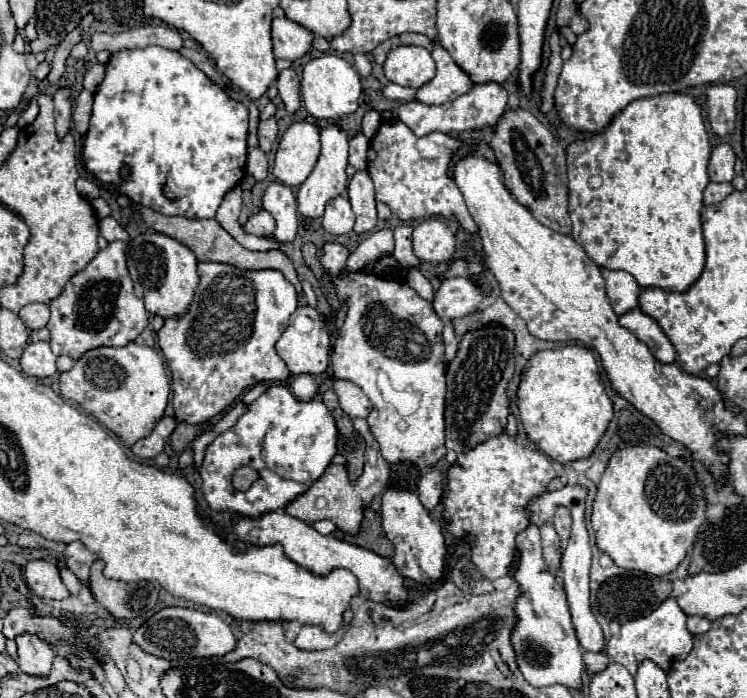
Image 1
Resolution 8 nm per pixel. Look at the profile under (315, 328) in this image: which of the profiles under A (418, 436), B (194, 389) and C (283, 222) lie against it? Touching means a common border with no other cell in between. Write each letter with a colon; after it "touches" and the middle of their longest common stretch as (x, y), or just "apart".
A: touches (329, 354)
B: touches (278, 340)
C: apart

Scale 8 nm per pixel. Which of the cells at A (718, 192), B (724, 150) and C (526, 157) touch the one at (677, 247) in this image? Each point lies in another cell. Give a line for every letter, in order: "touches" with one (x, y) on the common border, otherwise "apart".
A: touches (703, 193)
B: touches (708, 164)
C: touches (567, 192)

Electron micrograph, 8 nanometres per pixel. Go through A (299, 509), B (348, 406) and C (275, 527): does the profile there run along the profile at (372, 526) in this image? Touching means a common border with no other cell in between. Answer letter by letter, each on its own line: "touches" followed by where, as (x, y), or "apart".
A: touches (359, 525)
B: apart
C: touches (361, 547)

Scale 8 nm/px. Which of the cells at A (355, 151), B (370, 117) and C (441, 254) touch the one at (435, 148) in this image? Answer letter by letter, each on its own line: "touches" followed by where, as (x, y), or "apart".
A: touches (366, 155)
B: touches (376, 130)
C: touches (431, 217)

